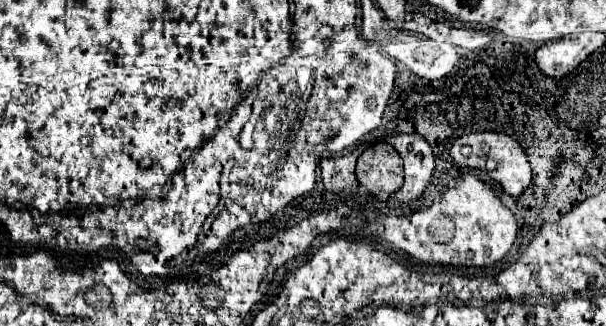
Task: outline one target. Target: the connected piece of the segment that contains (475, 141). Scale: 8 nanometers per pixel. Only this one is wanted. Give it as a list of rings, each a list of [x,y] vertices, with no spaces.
[[[466,133],[462,137],[458,137],[452,145],[452,157],[454,161],[460,165],[460,167],[472,167],[472,169],[484,169],[488,159],[496,161],[496,169],[490,171],[490,177],[494,181],[498,181],[502,185],[502,189],[512,195],[512,197],[518,197],[524,193],[524,189],[530,185],[530,179],[532,179],[532,171],[530,171],[530,165],[528,165],[528,159],[526,159],[526,153],[524,149],[520,147],[520,143],[504,133]]]

